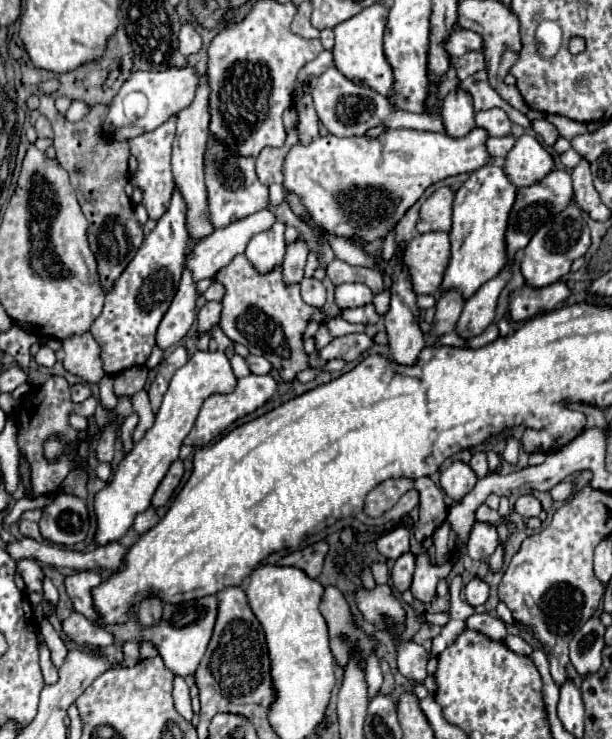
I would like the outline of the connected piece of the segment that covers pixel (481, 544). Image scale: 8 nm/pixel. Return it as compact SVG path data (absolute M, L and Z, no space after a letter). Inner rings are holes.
M476 522L472 532L470 532L470 538L468 538L468 544L466 544L466 552L472 560L486 560L496 548L498 548L498 532L496 532L496 526L492 524L484 524L484 522Z

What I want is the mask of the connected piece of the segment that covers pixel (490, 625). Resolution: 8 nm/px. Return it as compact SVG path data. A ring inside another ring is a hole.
M476 612L476 614L472 614L466 620L466 626L472 628L472 630L482 632L482 634L494 638L494 640L504 640L508 636L506 624L502 620L498 620L498 618L494 618L492 614L488 614L488 612Z

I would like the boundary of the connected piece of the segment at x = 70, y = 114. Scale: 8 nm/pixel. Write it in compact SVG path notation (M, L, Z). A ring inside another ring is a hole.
M74 100L72 106L70 106L68 112L66 112L66 118L68 118L70 122L78 122L78 120L82 120L82 118L88 114L88 110L90 110L90 106L88 106L86 102Z

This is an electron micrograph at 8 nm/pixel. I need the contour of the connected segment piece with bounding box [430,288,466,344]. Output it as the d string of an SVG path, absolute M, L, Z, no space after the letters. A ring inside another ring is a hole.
M450 288L440 296L440 300L436 304L434 330L430 332L430 344L434 344L438 336L442 336L446 332L452 332L456 328L456 322L462 314L464 304L466 304L466 300L464 300L462 292L456 290L456 288Z

